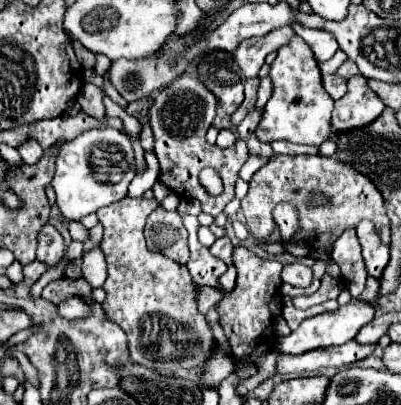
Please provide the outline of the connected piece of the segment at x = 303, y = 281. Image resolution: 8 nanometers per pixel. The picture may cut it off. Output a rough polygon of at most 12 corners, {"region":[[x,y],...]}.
{"region":[[300,262],[286,264],[282,282],[308,288],[312,268]]}

